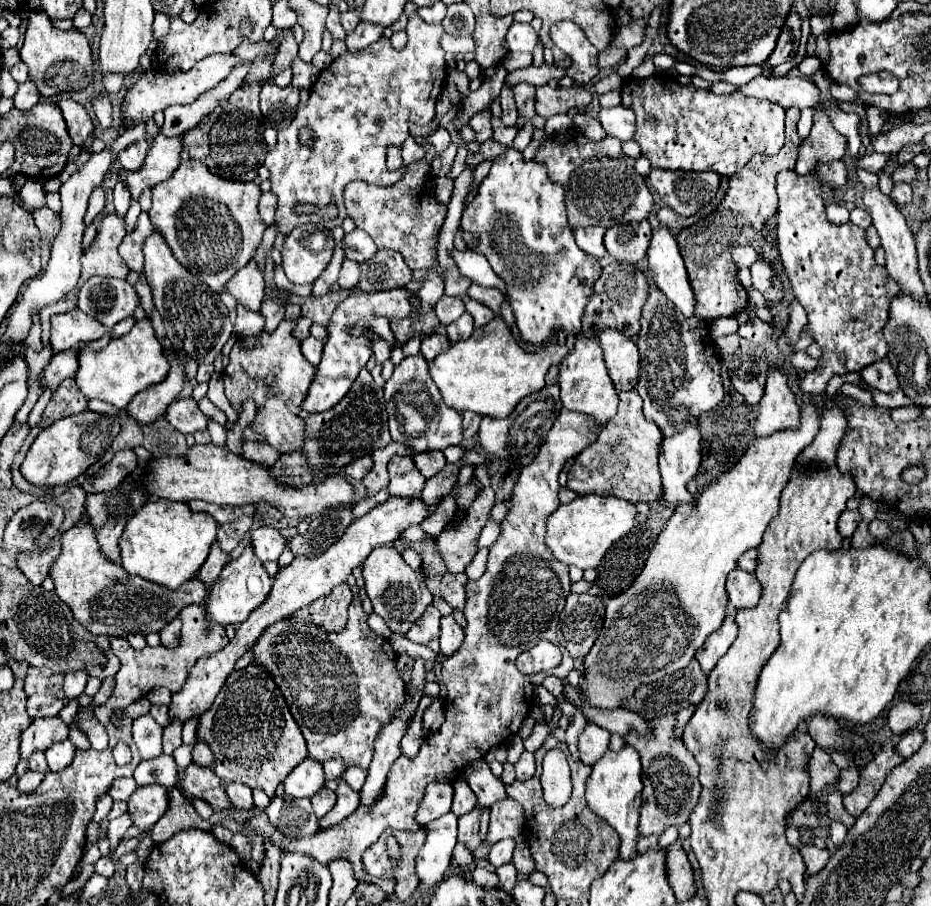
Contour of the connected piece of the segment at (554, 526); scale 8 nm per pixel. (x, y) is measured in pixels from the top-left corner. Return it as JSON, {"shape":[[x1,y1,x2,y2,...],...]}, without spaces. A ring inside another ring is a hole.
{"shape":[[600,495,576,497,572,503,560,505,548,517,546,545,550,547,554,557,566,565,576,565,580,569,598,567,606,551,636,527,636,515,636,505,624,499]]}

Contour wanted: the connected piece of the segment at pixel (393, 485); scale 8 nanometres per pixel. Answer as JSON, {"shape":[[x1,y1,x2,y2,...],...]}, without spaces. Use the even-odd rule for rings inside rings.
{"shape":[[394,455,388,463,388,473,390,473,390,483,388,483,388,493,398,495,398,497,420,497,426,479,418,475,418,469,414,467,414,461,410,455]]}

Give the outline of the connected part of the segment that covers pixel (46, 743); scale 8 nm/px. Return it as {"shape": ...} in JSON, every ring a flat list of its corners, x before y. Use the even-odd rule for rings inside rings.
{"shape":[[58,717,34,719,32,725,22,733,20,757,28,761,34,751,46,751,48,747,64,739,68,739,68,725,62,723]]}

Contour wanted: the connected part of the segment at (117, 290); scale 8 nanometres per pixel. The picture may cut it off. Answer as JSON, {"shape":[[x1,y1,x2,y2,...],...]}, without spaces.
{"shape":[[90,277,78,291,78,309,108,329,118,321,132,317,136,307,138,295,126,279]]}

